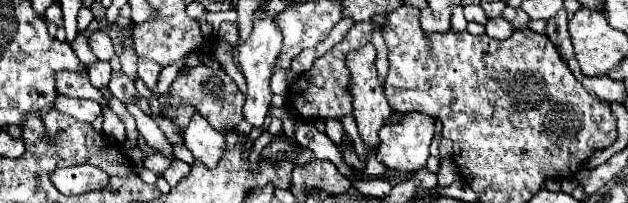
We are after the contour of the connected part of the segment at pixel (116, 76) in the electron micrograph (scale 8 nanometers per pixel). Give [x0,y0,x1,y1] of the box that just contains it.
[109,71,151,115]

